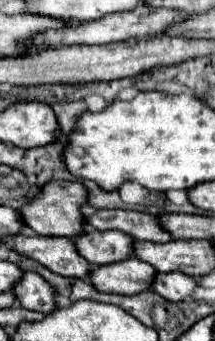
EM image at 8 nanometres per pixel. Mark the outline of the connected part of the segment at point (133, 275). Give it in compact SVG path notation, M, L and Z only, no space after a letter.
M133 256L123 262L93 268L89 272L89 280L99 292L123 294L123 296L149 290L153 276L155 276L155 268Z

